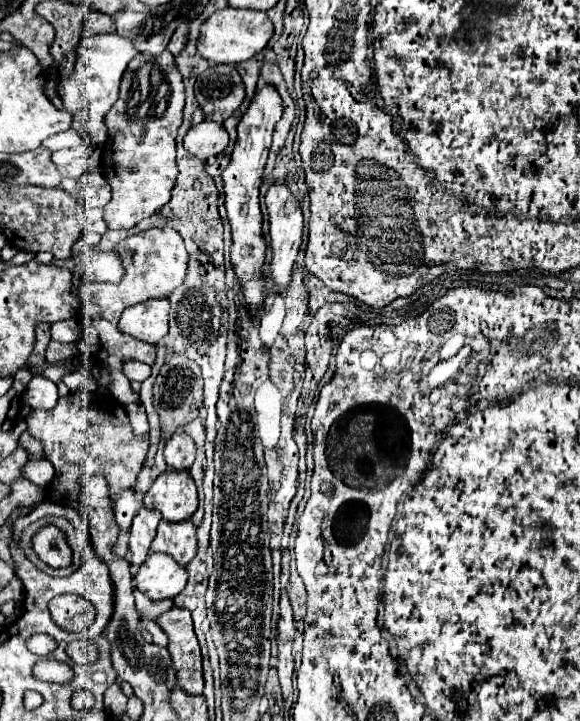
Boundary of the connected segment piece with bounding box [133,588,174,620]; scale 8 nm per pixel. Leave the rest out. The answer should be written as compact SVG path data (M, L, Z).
M136 588L133 589L133 594L136 596L136 608L140 610L140 614L148 616L152 620L156 620L162 612L166 612L166 610L170 610L174 606L173 600L166 598L164 600L153 601L141 592L138 592Z

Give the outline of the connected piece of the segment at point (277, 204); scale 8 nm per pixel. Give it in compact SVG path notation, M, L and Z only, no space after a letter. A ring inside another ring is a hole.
M270 184L266 192L266 208L270 216L270 246L272 246L270 270L272 270L276 292L282 292L290 284L292 266L302 242L302 210L300 210L300 202L290 194L286 184Z

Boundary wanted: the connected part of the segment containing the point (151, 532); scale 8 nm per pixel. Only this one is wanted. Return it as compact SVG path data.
M142 508L140 514L132 520L130 526L130 564L134 568L138 568L146 556L148 556L148 546L152 542L152 538L156 536L156 526L160 522L160 514L156 514L154 510L146 510Z

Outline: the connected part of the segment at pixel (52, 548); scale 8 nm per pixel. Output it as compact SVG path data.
M44 526L32 538L32 550L36 556L52 568L66 568L72 560L72 550L68 550L66 534L56 526Z

